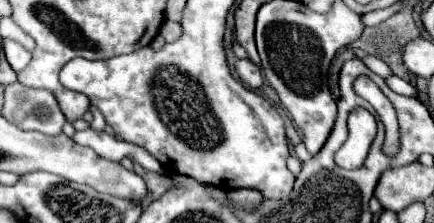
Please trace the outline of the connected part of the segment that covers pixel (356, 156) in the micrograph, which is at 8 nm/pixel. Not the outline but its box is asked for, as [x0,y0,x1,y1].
[336,108,376,170]

